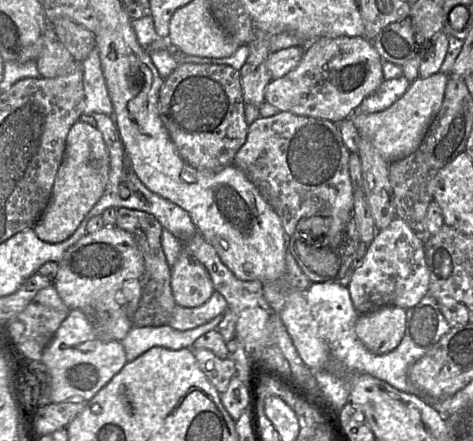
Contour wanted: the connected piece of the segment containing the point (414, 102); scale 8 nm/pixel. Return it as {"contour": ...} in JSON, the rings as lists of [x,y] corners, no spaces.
{"contour":[[[441,71],[426,78],[418,77],[411,82],[408,90],[384,111],[376,113],[355,111],[349,118],[352,120],[360,136],[368,137],[378,152],[388,162],[400,160],[415,152],[423,141],[430,124],[441,108],[448,79],[449,75]]]}

